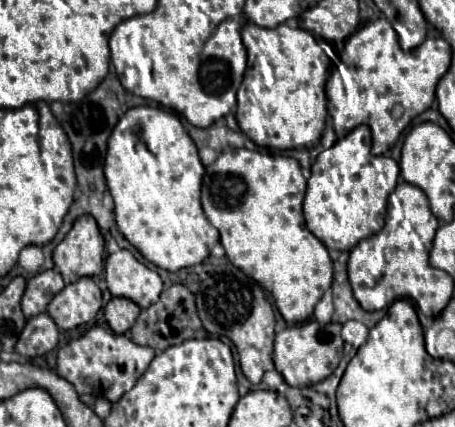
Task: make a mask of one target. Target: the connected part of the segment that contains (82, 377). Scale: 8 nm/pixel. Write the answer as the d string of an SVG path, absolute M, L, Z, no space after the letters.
M92 327L80 339L70 341L58 351L56 373L62 379L70 381L78 395L104 397L114 403L136 385L136 381L144 375L154 355L154 349L136 345L126 335L112 335L102 327Z

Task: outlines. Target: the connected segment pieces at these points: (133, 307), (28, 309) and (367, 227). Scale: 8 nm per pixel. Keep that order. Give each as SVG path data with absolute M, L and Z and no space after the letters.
M112 297L103 308L104 319L109 329L117 334L123 334L134 325L140 315L140 307L124 297Z
M50 269L50 271L42 271L38 273L36 277L32 277L26 285L26 291L24 291L24 297L22 297L22 311L26 315L26 319L46 311L50 299L62 291L64 287L64 281L62 281L62 275L56 271L56 269Z
M362 125L322 151L312 165L312 177L308 179L304 197L304 219L306 227L328 249L352 251L362 239L384 227L386 199L398 184L400 168L392 157L376 157L370 149L370 129Z

